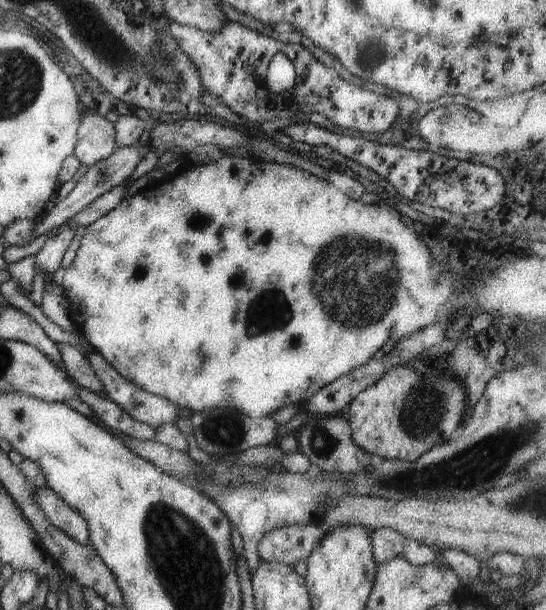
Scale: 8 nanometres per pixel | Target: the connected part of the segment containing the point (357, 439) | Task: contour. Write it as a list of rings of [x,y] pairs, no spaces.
[[[408,363],[387,369],[383,377],[367,385],[348,404],[341,416],[350,429],[351,441],[364,452],[380,459],[413,462],[427,452],[433,443],[441,444],[452,438],[451,433],[459,425],[463,407],[465,407],[465,393],[455,379],[451,379],[449,375],[437,375],[437,373],[417,375]]]

